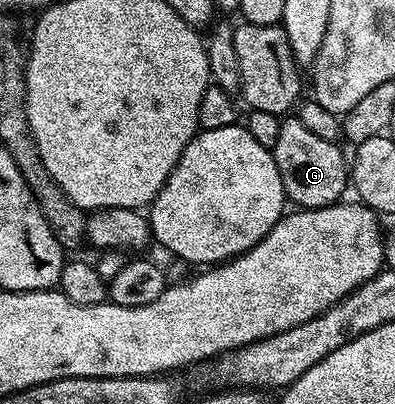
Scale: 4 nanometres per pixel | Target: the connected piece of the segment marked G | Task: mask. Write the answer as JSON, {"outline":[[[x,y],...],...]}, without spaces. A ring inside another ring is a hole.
{"outline":[[[291,115],[281,120],[281,135],[277,135],[277,143],[274,147],[275,162],[277,171],[281,171],[281,183],[288,202],[299,209],[324,209],[327,205],[336,204],[343,192],[349,189],[349,161],[339,150],[340,146],[329,139],[320,139],[318,135],[313,135],[305,123],[299,121],[298,116]]]}

